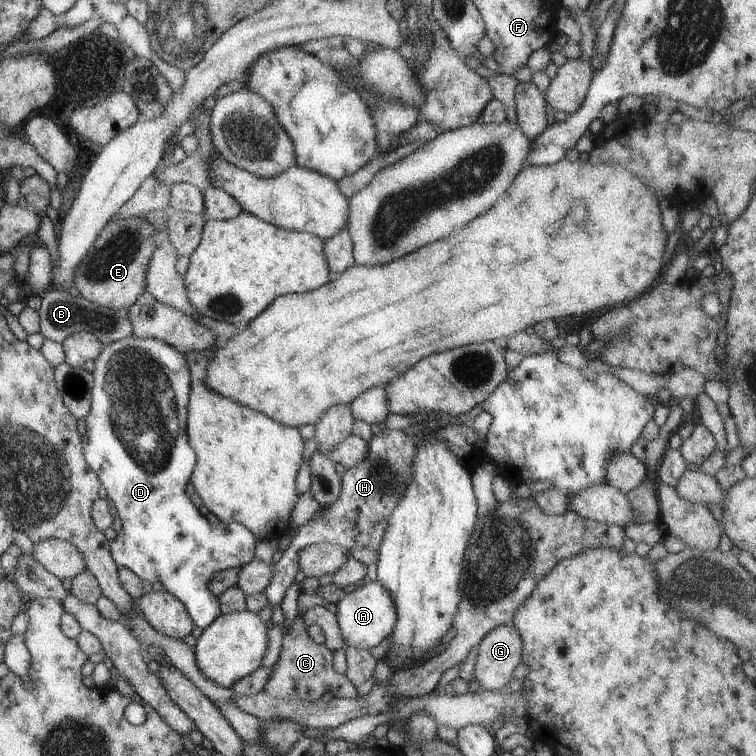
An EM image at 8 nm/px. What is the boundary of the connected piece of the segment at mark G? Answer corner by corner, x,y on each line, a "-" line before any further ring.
512,623
497,626
483,636
478,645
473,674
484,691
500,691
506,688
508,682
513,679
514,669
522,662
522,644
522,636

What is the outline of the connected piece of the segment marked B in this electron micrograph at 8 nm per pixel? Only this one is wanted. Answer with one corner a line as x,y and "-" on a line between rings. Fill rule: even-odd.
58,287
46,288
42,295
41,306
37,311
41,320
42,336
57,343
62,344
65,338
80,331
92,332
106,347
116,340
133,336
128,308
106,308
82,296
73,296

